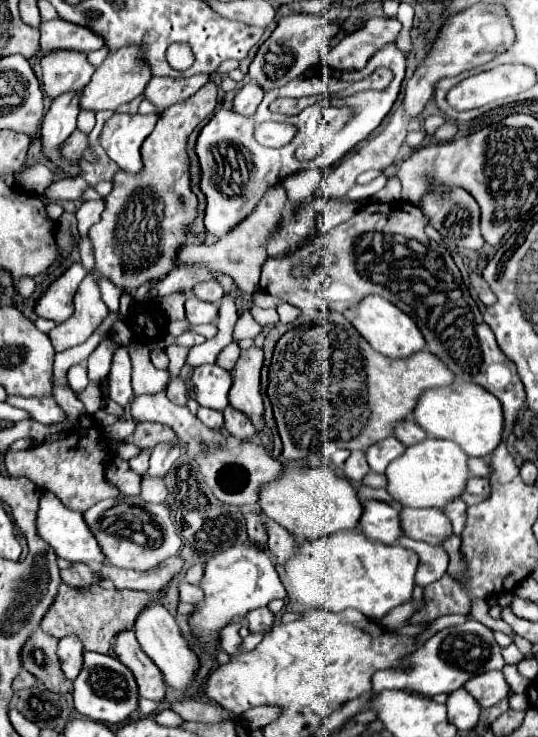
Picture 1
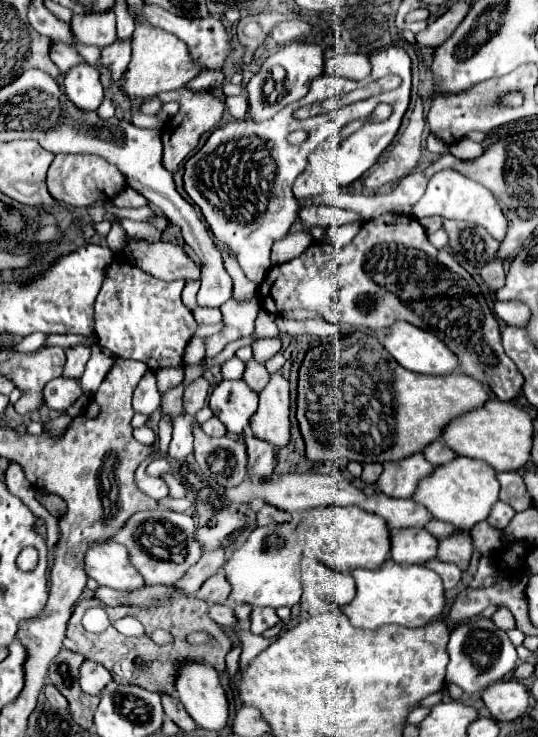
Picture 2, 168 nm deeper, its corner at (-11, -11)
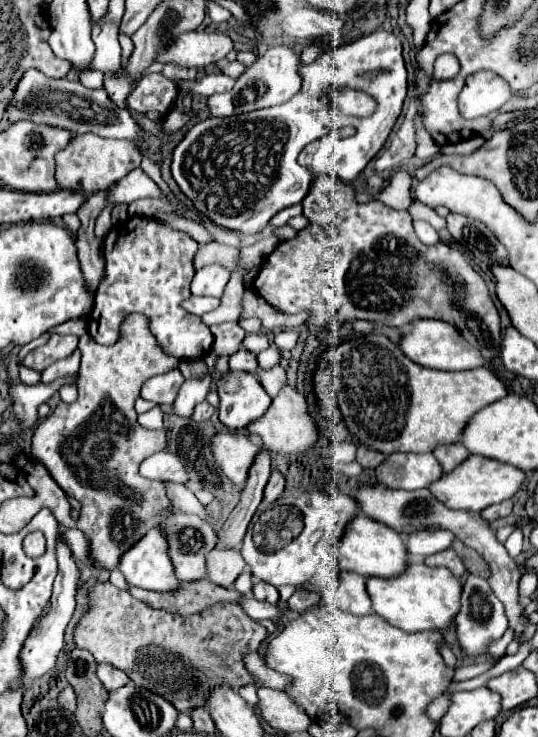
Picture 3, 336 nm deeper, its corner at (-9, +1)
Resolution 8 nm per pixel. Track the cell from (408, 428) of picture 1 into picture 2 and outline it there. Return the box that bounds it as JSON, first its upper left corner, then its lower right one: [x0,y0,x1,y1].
[423,440,455,466]

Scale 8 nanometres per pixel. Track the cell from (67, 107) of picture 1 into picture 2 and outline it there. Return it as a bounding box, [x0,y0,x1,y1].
[65,66,103,112]

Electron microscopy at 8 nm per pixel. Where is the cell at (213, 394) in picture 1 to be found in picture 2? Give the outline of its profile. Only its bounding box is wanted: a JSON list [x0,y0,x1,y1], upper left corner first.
[209,380,257,434]

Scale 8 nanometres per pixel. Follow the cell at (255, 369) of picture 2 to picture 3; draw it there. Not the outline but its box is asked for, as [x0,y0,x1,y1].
[259,366,287,398]

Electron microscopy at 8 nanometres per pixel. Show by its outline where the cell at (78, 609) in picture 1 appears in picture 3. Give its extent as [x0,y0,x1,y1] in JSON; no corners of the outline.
[75,582,267,712]

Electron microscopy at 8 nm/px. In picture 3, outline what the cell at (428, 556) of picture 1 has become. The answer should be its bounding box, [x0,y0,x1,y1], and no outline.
[425,550,467,576]

